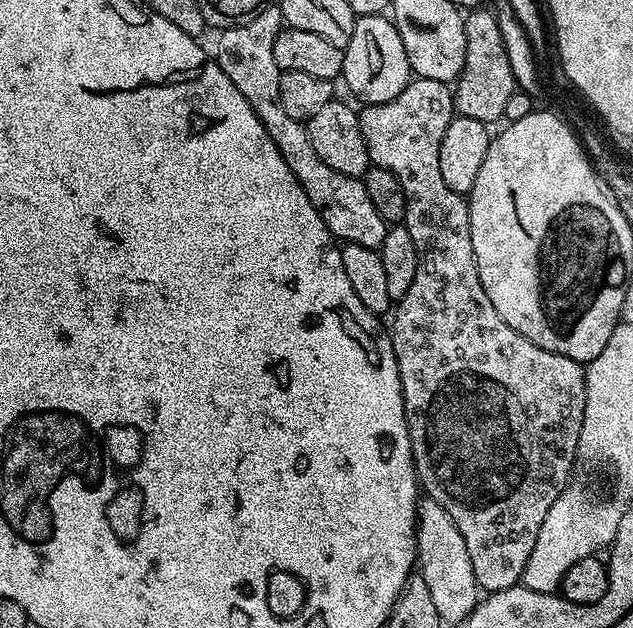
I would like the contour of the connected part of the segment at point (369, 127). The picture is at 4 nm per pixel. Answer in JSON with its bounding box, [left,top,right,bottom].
[358,78,586,593]

